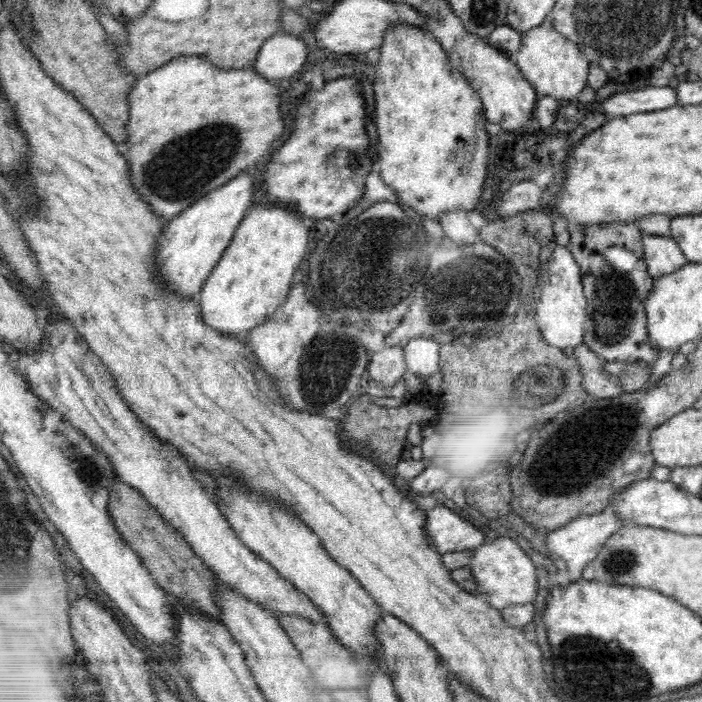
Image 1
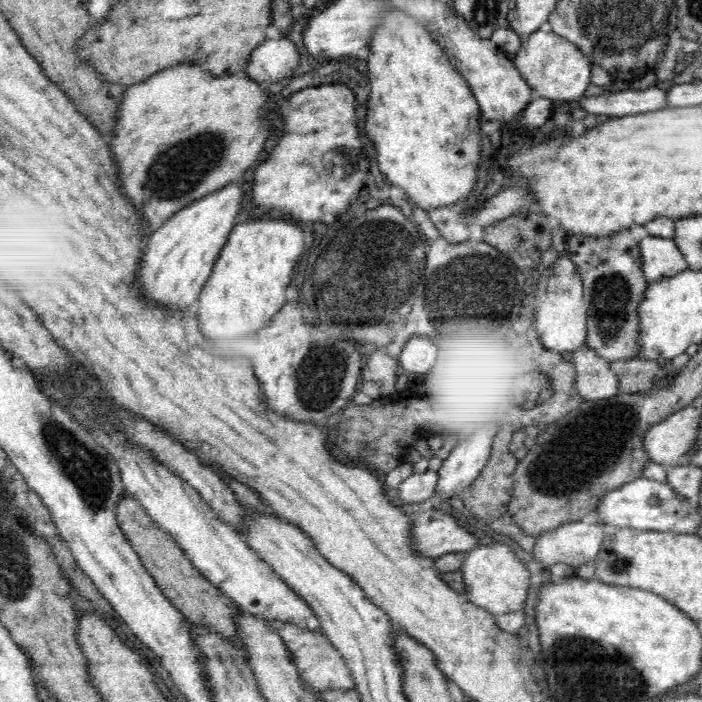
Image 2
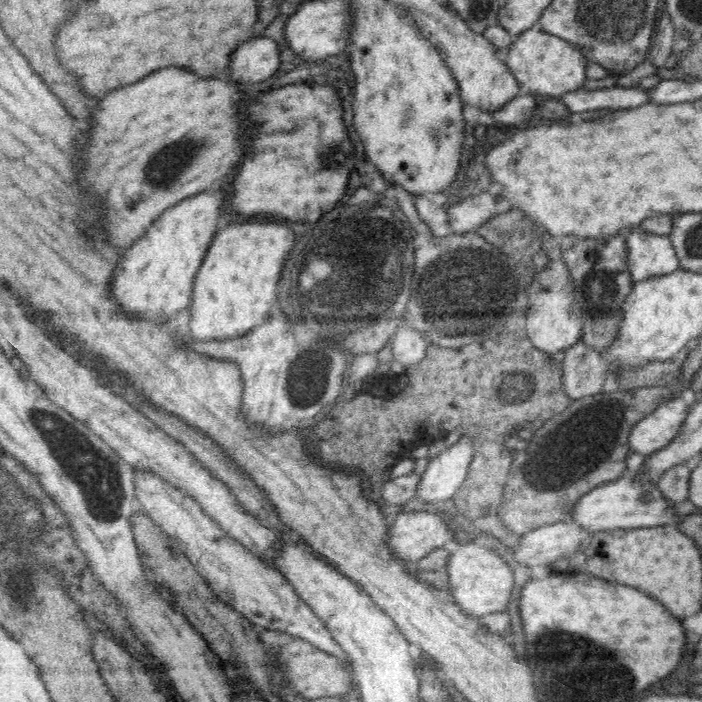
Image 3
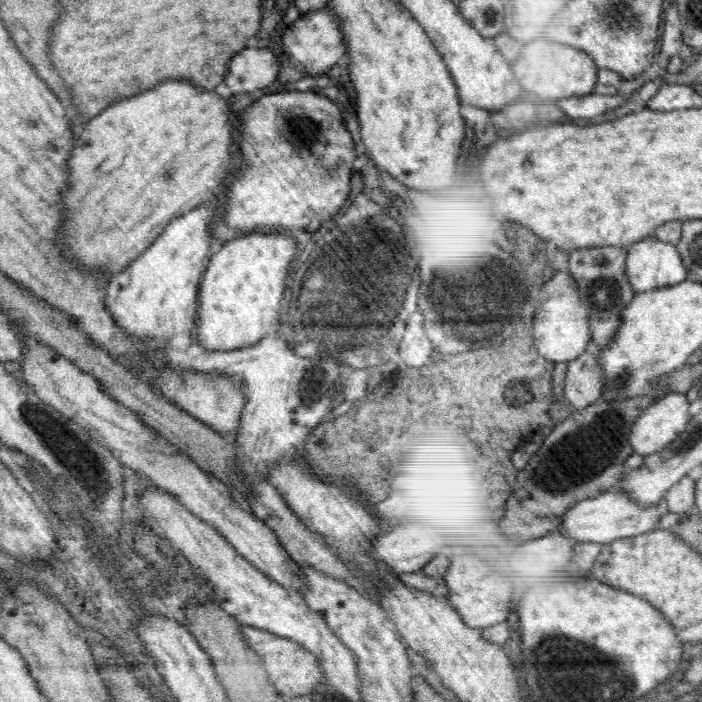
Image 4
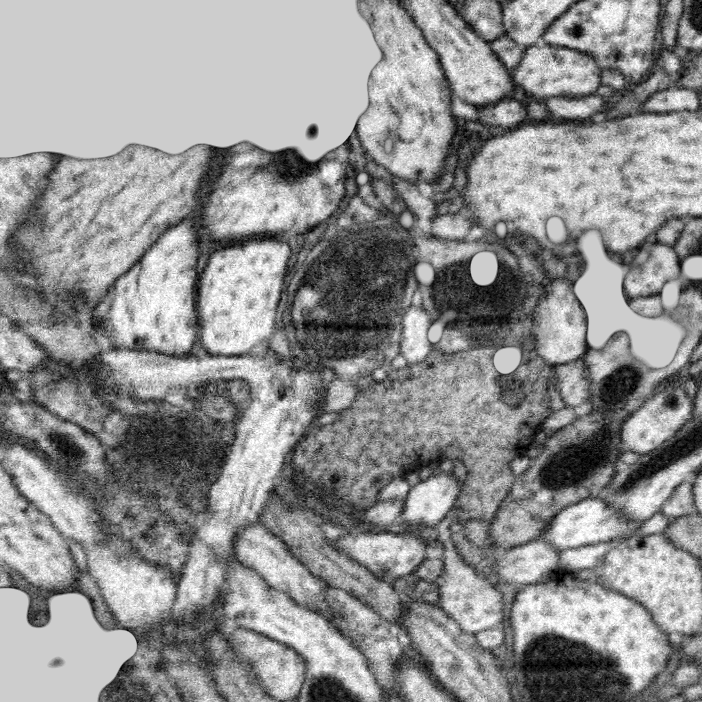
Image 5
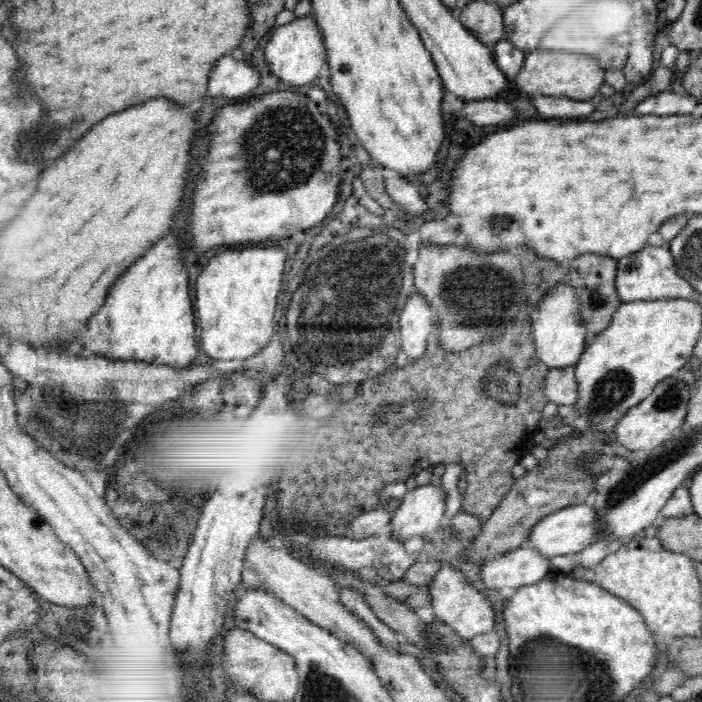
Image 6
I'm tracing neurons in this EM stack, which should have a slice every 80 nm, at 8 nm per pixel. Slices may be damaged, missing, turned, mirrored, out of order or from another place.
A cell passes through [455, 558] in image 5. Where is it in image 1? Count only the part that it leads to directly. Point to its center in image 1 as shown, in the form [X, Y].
[506, 577]

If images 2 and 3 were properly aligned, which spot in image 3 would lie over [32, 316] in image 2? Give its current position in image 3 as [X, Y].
[24, 311]

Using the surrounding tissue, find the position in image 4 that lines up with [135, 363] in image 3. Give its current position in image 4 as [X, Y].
[143, 368]

